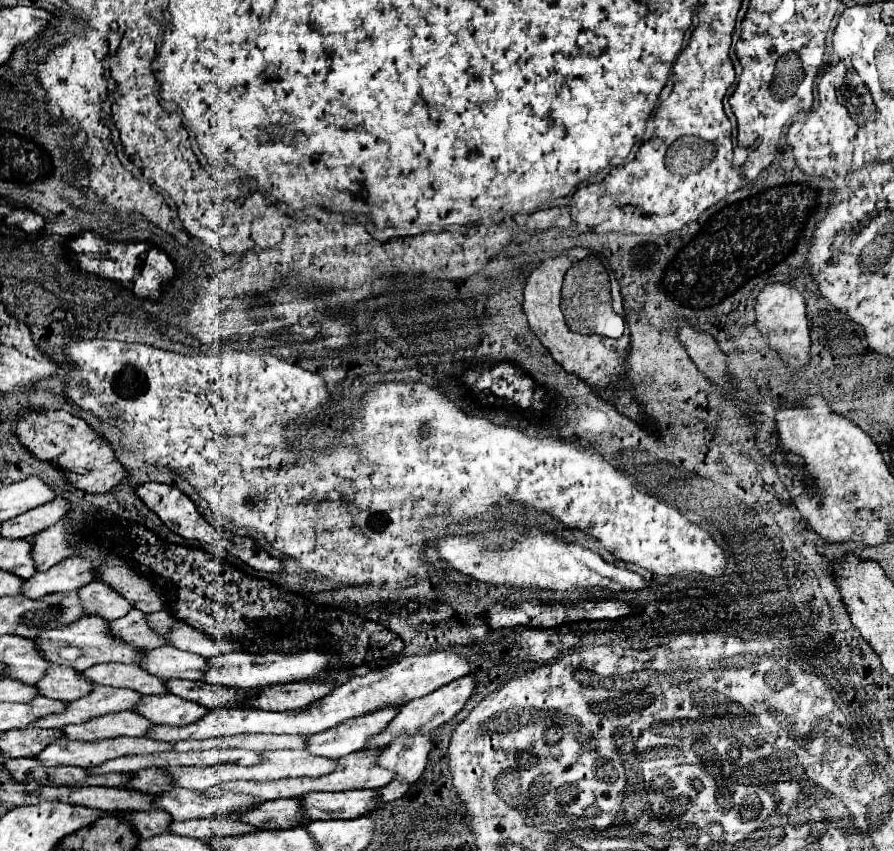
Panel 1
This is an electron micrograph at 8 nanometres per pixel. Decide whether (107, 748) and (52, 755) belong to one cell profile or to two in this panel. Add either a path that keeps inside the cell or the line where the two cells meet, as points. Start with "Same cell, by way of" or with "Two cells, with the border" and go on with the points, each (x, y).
Same cell, by way of (54, 756)

